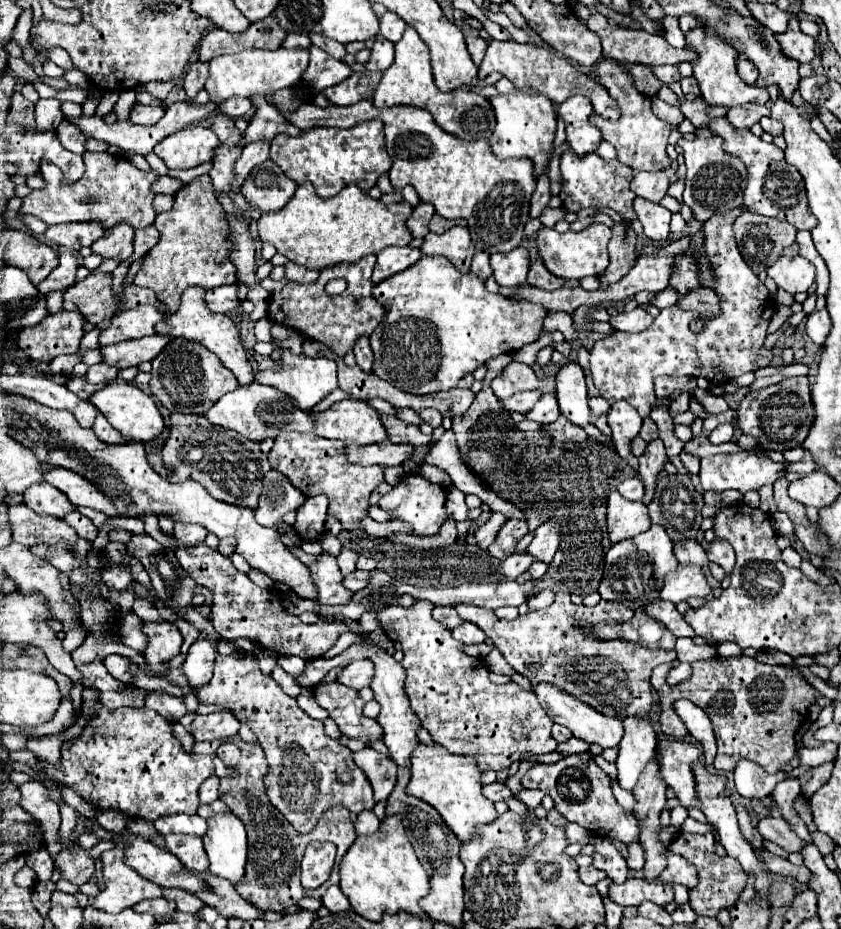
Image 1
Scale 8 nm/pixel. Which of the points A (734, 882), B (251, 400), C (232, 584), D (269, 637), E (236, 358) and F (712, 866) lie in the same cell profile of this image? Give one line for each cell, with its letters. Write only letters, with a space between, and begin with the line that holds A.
A F
B
C D
E

